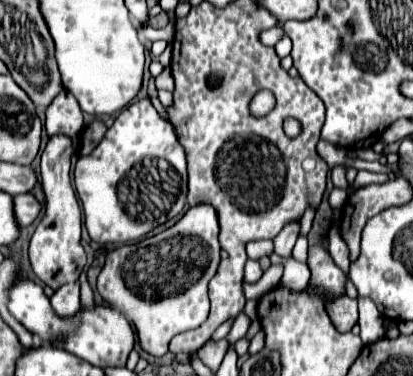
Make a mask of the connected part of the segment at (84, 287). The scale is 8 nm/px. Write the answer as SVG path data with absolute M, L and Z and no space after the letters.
M84 271L81 273L79 280L81 283L81 303L83 305L93 305L93 291L91 291L91 287L87 283L87 275Z

